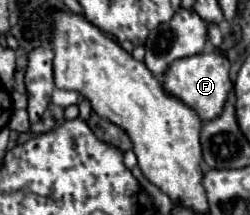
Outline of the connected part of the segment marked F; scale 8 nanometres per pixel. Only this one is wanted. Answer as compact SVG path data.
M219 51L191 55L191 57L177 59L177 61L171 63L169 71L163 77L163 87L165 87L167 93L175 95L183 103L187 103L193 111L197 111L197 115L203 121L213 121L215 117L219 117L223 113L229 91L233 89L229 69L231 69L229 59Z

